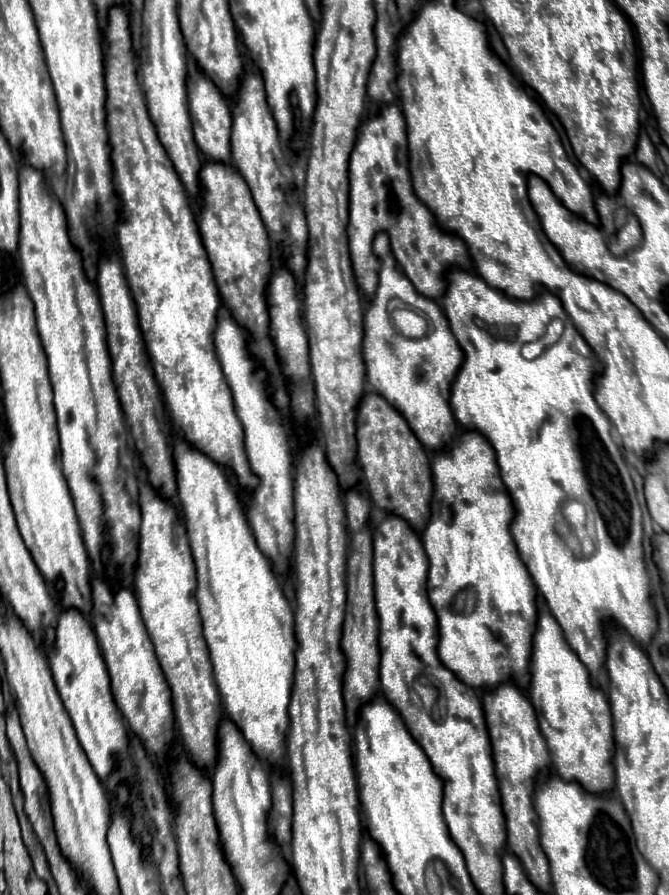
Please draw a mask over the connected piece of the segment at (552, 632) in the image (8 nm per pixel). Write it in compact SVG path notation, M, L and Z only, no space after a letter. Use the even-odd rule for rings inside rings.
M537 599L537 627L531 651L531 681L527 695L537 711L541 733L547 741L553 765L569 781L585 781L589 789L613 787L613 727L609 703L597 685L593 685L587 667L567 645L557 619L549 613L545 601Z

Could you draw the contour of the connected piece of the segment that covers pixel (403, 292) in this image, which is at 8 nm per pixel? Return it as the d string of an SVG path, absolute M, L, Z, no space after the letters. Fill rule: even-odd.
M385 231L375 235L373 253L381 261L381 267L379 267L377 291L369 301L369 307L363 319L365 323L363 359L367 367L367 381L409 421L409 427L413 429L417 439L429 451L437 451L441 449L441 445L445 445L445 441L449 441L449 437L453 437L453 433L457 433L455 417L449 409L449 385L453 383L453 377L461 367L463 353L449 329L449 321L441 311L441 307L433 299L415 291L413 283L397 265L391 253L389 235ZM393 297L423 311L425 317L429 317L431 321L431 327L433 327L431 333L425 335L423 339L401 337L387 313L387 303Z

